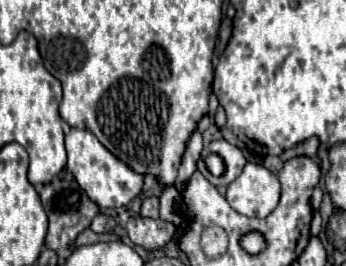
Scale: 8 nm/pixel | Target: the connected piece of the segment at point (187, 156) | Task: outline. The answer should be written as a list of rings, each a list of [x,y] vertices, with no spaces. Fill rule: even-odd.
[[[193,132],[193,136],[191,136],[189,142],[187,142],[187,148],[185,148],[181,166],[179,166],[179,176],[177,176],[177,182],[175,182],[175,188],[177,188],[179,192],[183,192],[187,180],[189,180],[191,174],[195,172],[197,160],[199,160],[199,154],[201,154],[201,148],[203,148],[201,134],[199,134],[199,132]]]

